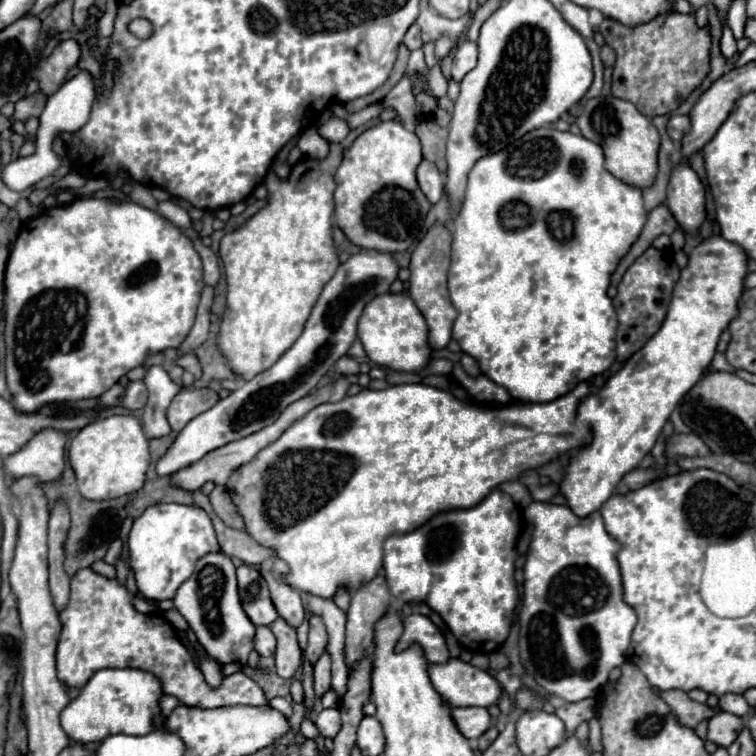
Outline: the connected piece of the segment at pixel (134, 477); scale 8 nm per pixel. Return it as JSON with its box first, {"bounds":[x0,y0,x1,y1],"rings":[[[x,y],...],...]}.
{"bounds":[68,414,150,500],"rings":[[[116,414],[78,430],[70,440],[68,458],[80,494],[88,500],[110,500],[132,494],[144,486],[144,476],[150,464],[148,438],[144,436],[138,418],[132,414]]]}

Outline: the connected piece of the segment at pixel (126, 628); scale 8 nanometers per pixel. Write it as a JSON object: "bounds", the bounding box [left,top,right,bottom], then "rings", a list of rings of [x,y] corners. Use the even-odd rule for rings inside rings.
{"bounds":[56,568,268,708],"rings":[[[92,568],[80,570],[72,582],[70,602],[60,612],[62,636],[56,652],[58,678],[72,688],[82,688],[94,672],[102,668],[138,668],[162,678],[164,694],[176,696],[186,706],[222,708],[222,706],[268,706],[268,698],[260,686],[244,672],[236,672],[222,680],[220,688],[210,688],[204,682],[190,650],[178,640],[170,622],[150,618],[138,612],[132,604],[132,594],[116,578],[96,574]],[[166,626],[166,654],[164,654]]]}

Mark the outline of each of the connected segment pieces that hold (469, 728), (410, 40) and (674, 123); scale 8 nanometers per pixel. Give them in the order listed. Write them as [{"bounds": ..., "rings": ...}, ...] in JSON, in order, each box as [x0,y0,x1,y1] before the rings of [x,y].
[{"bounds":[452,708,490,738],"rings":[[[452,708],[454,722],[466,738],[478,738],[490,728],[490,714],[486,708]]]},{"bounds":[404,24,422,50],"rings":[[[412,24],[404,36],[404,44],[408,46],[408,50],[418,50],[422,48],[422,40],[420,40],[420,28],[416,24]]]},{"bounds":[668,116,690,142],"rings":[[[672,116],[668,122],[668,134],[672,140],[680,142],[684,134],[690,130],[690,118],[688,116]]]}]

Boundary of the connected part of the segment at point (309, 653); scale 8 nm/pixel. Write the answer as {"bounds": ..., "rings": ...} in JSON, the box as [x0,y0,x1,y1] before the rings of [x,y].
{"bounds":[304,616,328,666],"rings":[[[312,616],[310,618],[310,632],[308,632],[308,646],[304,650],[304,658],[314,666],[318,662],[318,658],[324,654],[326,644],[328,644],[326,626],[324,626],[320,616]]]}

